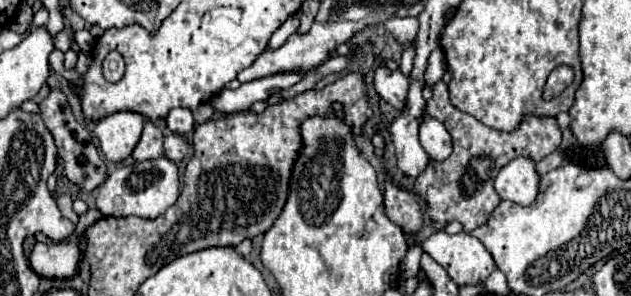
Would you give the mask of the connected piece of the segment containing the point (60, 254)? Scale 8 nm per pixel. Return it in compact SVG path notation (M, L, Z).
M73 241L35 243L29 263L33 271L49 279L69 279L77 271L79 247Z

